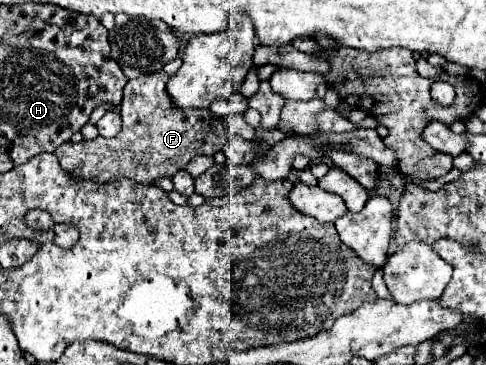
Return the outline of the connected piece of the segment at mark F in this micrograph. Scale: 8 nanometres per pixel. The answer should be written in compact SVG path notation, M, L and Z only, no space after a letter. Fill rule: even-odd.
M164 70L144 74L140 78L128 80L124 86L124 98L122 98L122 132L114 138L94 138L94 140L82 140L82 142L66 142L56 148L56 156L64 170L76 180L92 180L96 184L108 184L118 182L120 178L132 178L140 184L154 184L158 178L172 178L178 170L186 168L192 156L212 156L218 150L226 146L228 140L228 124L222 116L210 112L210 110L188 110L182 112L176 108L168 94L166 94L166 82L168 74Z

